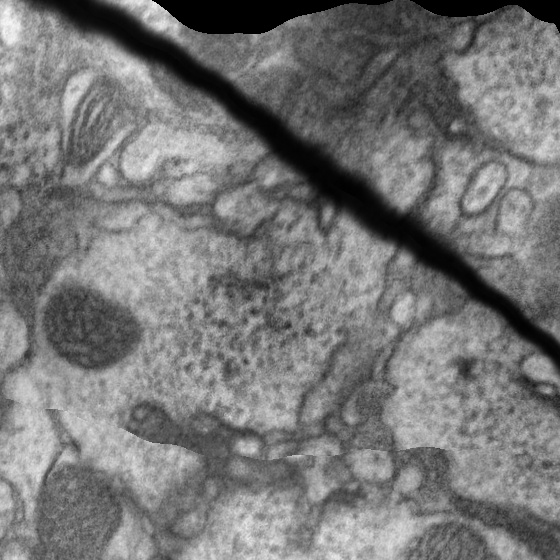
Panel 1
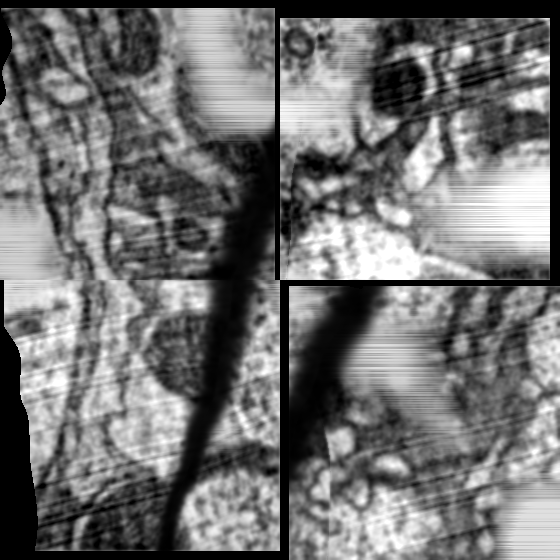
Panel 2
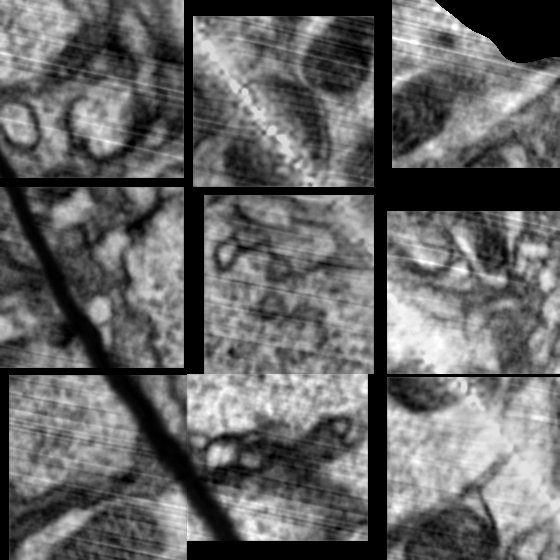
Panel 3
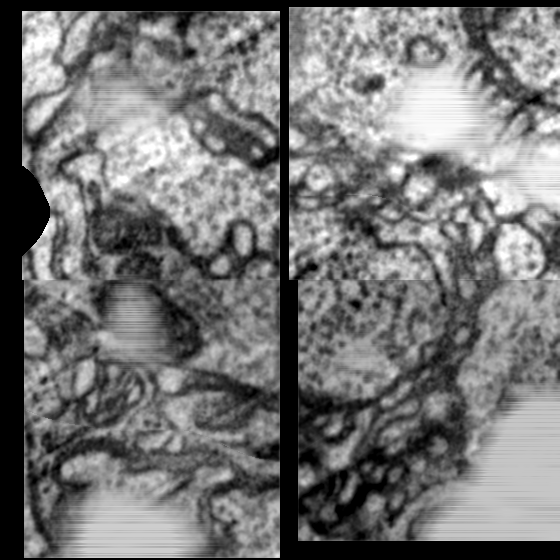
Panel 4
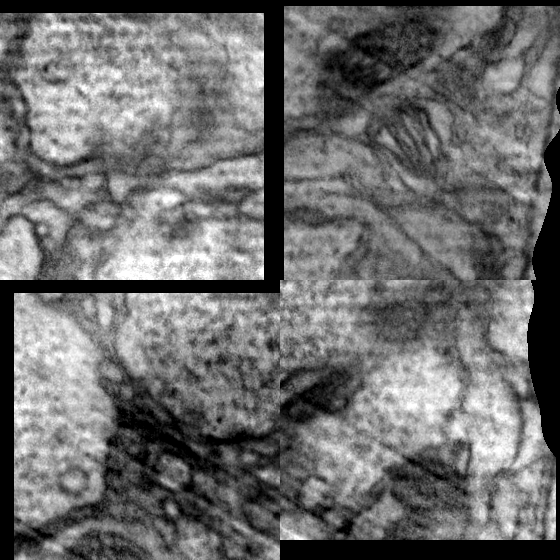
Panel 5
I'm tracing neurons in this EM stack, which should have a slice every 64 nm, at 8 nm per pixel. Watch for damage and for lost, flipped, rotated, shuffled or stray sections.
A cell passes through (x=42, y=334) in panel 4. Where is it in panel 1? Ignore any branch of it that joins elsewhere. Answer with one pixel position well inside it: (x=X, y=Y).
(x=9, y=20)

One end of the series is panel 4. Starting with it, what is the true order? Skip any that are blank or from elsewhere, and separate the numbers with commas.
4, 5, 1, 3, 2

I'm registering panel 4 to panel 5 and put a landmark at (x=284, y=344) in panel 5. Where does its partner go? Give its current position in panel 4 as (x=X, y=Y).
(x=270, y=89)

